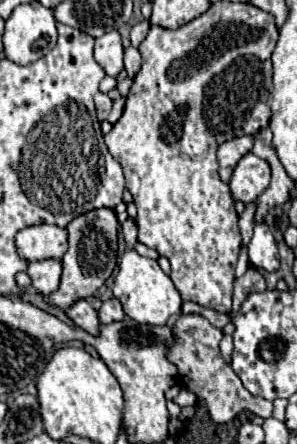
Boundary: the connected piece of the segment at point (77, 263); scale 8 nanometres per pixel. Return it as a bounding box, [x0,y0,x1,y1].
[48,209,118,309]

